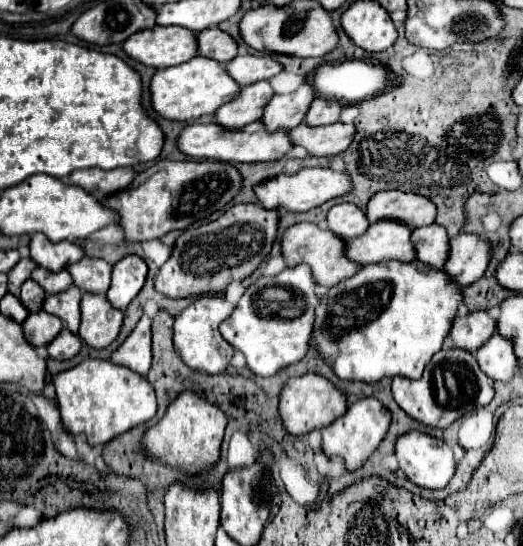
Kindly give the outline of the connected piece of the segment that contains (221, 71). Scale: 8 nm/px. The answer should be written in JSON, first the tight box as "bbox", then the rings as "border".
{"bbox":[150,57,238,121],"border":[[[192,57],[186,63],[158,69],[150,81],[152,109],[170,121],[192,121],[202,115],[212,115],[220,105],[232,101],[238,95],[238,83],[228,77],[224,65],[206,57]]]}

